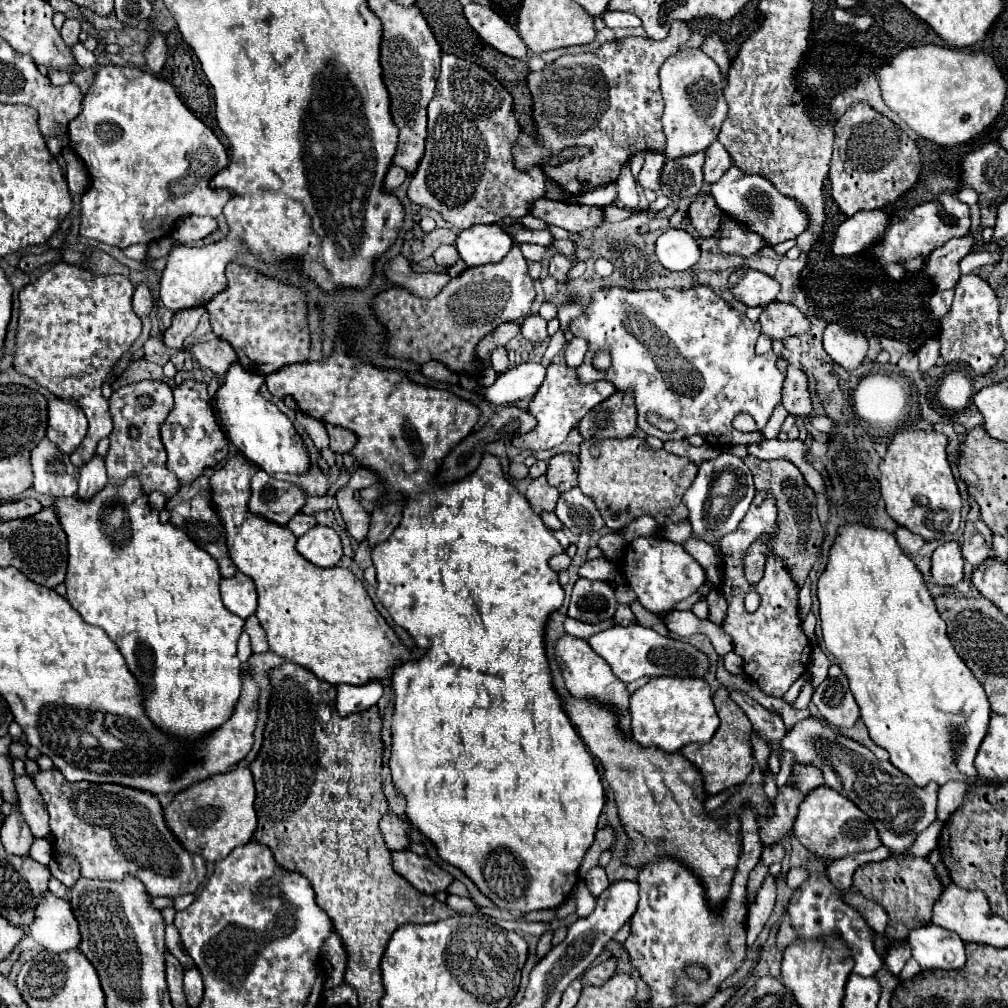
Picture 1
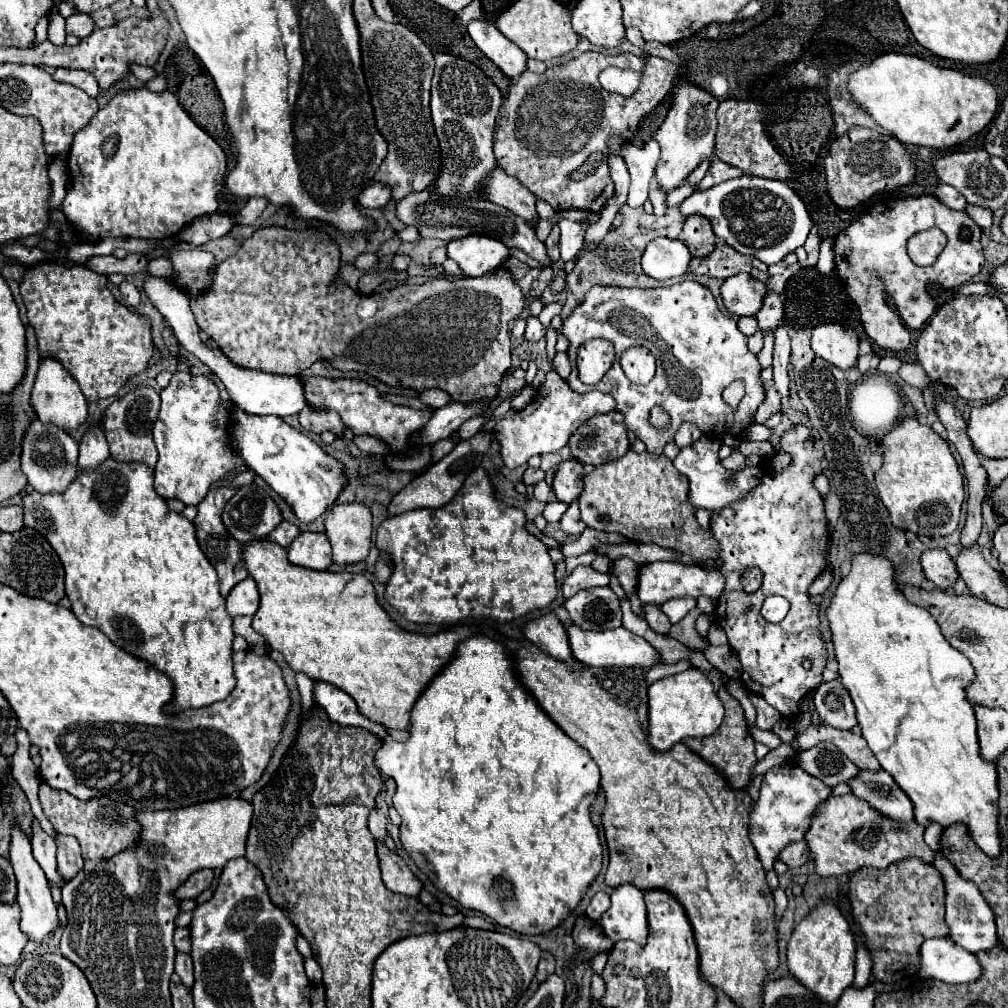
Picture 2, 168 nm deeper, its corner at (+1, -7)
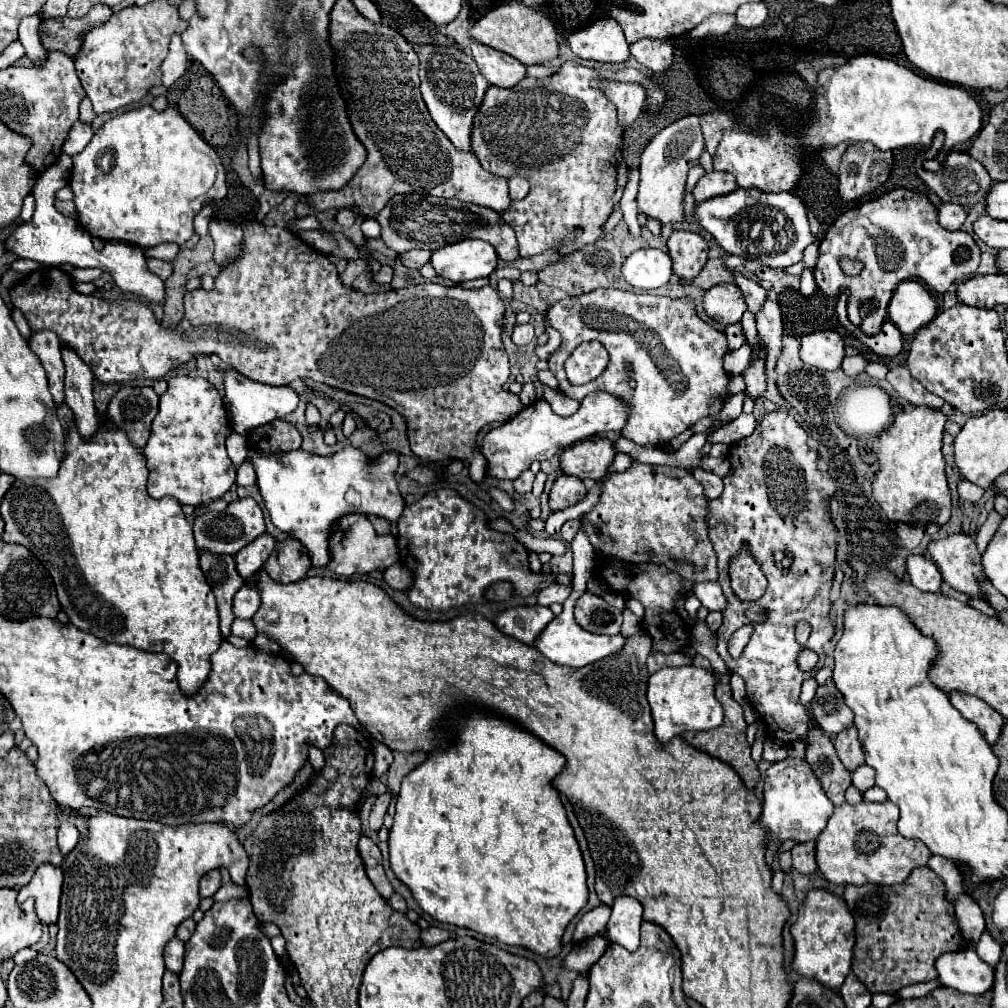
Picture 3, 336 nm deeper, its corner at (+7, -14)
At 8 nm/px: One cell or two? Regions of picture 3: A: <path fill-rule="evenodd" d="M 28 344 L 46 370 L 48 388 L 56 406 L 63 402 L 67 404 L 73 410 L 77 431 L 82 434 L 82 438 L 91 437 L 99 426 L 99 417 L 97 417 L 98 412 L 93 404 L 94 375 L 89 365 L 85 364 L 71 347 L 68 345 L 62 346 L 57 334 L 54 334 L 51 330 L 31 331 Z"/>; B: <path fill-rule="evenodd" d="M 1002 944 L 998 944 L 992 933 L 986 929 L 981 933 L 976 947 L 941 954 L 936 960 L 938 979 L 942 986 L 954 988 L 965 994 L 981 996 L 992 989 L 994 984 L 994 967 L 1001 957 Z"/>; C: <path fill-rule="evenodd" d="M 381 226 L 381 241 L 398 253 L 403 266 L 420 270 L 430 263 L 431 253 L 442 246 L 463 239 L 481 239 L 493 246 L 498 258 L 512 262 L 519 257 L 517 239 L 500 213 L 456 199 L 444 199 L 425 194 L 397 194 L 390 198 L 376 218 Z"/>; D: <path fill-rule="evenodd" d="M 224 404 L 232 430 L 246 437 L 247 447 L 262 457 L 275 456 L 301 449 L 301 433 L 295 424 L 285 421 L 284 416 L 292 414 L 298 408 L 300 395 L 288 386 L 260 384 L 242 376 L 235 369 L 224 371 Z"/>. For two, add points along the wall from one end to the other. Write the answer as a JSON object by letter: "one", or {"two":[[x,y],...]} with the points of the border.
{"A":{"two":[[62,346],[60,354],[64,367],[64,401]]},"B":{"two":[[974,948],[974,951],[993,967]]},"C":{"two":[[431,252],[428,249],[418,248],[398,253]]},"D":{"two":[[283,419],[277,417],[262,425],[256,425],[246,436]]}}

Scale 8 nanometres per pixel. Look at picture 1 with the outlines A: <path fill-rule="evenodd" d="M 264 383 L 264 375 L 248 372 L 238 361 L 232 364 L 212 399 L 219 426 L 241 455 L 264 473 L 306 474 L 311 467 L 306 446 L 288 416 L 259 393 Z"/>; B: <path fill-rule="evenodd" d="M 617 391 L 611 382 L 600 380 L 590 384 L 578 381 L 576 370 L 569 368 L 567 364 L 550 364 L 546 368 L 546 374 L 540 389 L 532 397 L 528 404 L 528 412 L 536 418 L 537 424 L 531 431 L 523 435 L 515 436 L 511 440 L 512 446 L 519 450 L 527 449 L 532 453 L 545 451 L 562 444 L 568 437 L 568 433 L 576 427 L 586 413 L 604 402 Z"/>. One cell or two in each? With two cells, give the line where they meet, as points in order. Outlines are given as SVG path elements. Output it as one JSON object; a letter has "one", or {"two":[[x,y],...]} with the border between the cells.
{"A":"one","B":"one"}

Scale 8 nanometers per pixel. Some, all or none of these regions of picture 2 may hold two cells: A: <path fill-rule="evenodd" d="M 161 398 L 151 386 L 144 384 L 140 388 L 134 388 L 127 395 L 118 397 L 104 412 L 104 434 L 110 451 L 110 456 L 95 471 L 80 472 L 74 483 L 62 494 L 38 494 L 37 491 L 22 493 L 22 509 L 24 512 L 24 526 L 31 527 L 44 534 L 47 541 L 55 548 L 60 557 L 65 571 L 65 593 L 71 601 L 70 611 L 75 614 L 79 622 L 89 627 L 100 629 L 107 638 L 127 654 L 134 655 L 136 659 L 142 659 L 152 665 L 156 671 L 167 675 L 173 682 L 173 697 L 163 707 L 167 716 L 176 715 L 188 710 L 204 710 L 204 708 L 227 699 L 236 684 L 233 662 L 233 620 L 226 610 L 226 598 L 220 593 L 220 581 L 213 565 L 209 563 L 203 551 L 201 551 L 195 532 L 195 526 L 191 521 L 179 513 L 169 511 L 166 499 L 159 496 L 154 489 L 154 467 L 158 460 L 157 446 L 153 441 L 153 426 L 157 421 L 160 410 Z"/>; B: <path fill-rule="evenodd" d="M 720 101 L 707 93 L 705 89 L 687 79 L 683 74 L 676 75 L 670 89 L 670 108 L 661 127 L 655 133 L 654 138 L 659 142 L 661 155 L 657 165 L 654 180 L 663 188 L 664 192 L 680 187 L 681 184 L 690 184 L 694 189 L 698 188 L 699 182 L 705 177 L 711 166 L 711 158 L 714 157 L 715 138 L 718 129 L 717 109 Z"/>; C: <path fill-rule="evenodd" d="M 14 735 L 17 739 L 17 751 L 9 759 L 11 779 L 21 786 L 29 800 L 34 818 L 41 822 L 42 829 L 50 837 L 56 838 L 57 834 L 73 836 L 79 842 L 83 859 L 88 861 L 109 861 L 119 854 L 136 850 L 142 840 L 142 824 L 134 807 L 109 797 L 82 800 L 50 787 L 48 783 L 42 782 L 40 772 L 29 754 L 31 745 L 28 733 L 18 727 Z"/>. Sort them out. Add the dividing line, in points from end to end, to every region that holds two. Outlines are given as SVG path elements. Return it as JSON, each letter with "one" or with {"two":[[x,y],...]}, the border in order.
{"A":{"two":[[109,456],[118,462],[142,462],[153,470]]},"B":{"two":[[710,159],[704,159],[685,178],[685,182]]},"C":{"two":[[42,782],[37,789],[38,801],[44,816],[58,833]]}}

